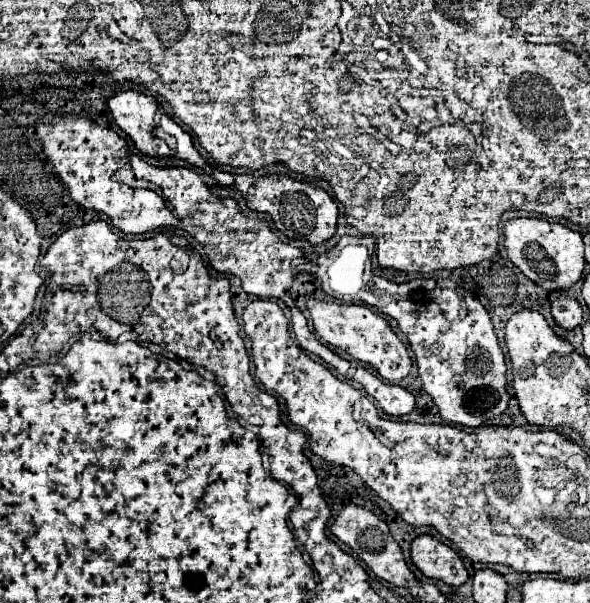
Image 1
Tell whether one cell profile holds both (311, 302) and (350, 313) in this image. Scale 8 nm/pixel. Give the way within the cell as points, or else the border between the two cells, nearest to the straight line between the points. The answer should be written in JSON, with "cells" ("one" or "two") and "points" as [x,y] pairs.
{"cells":"one","points":[[348,322]]}

